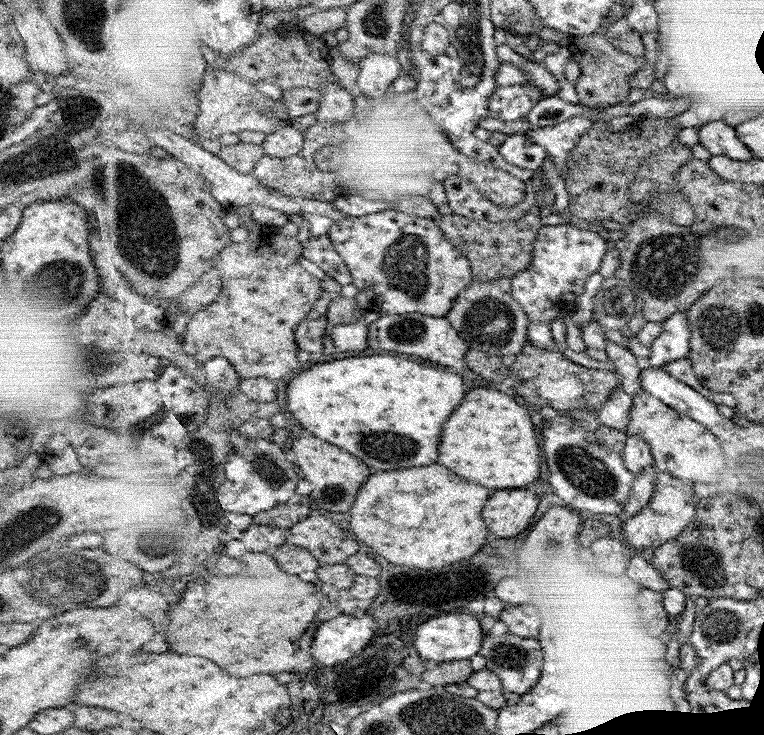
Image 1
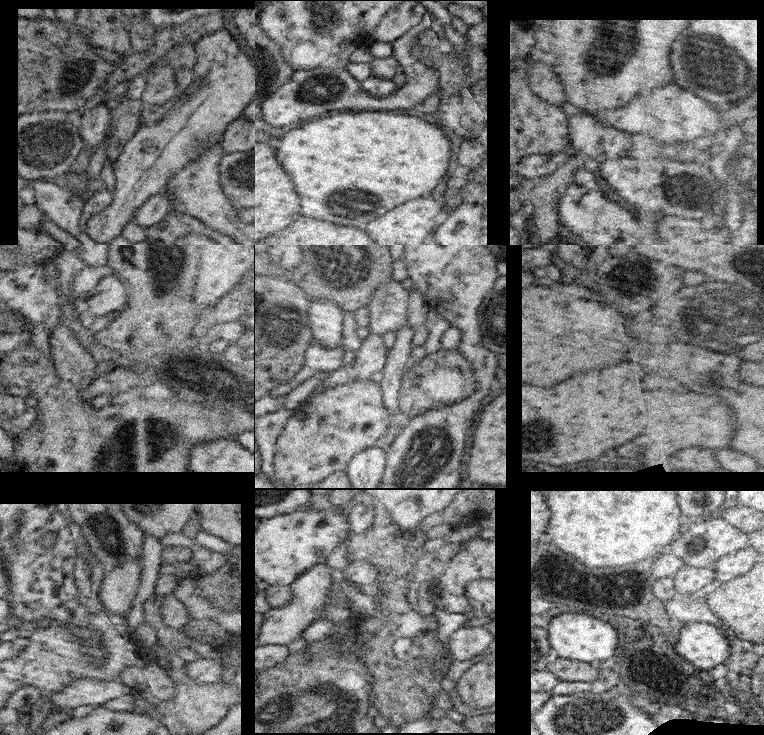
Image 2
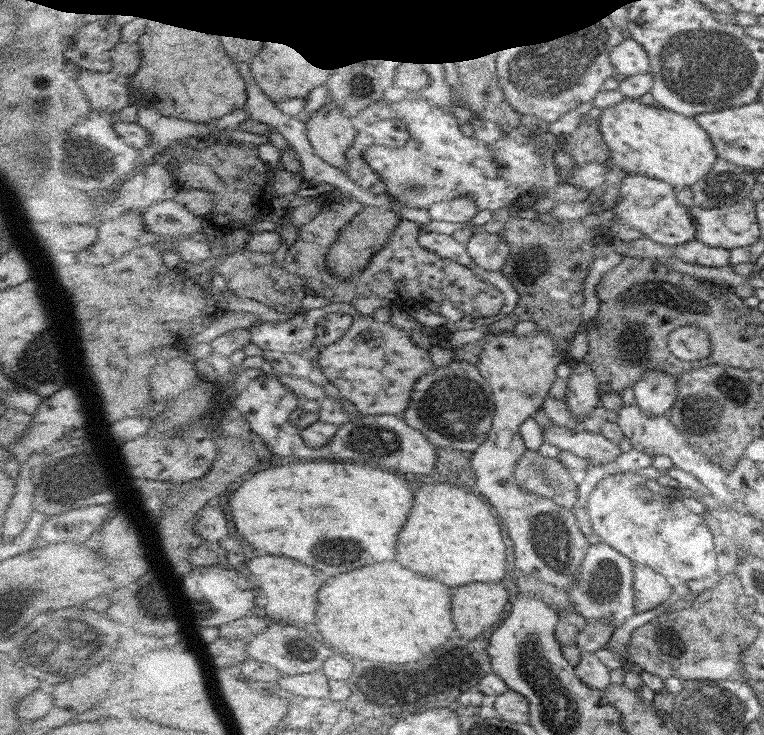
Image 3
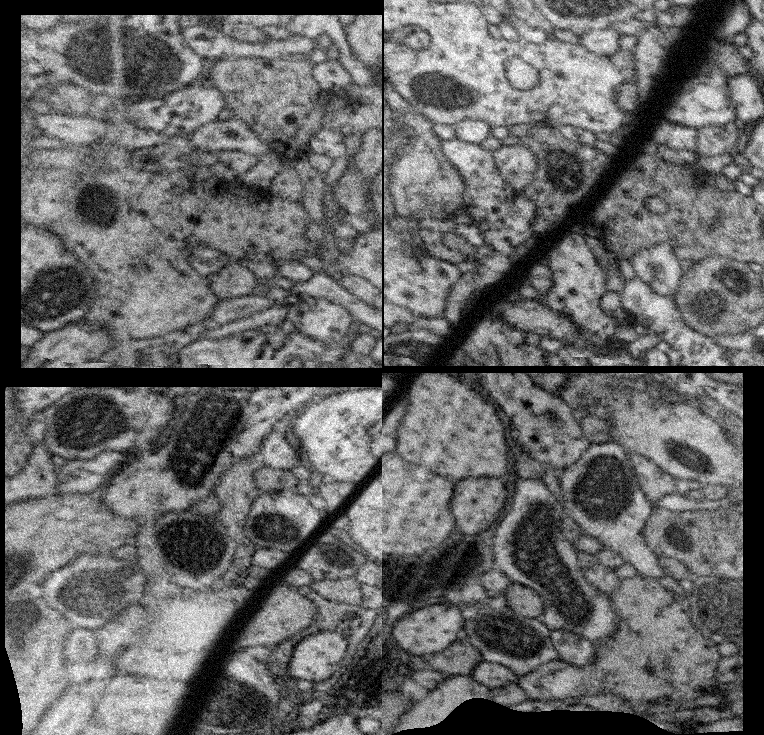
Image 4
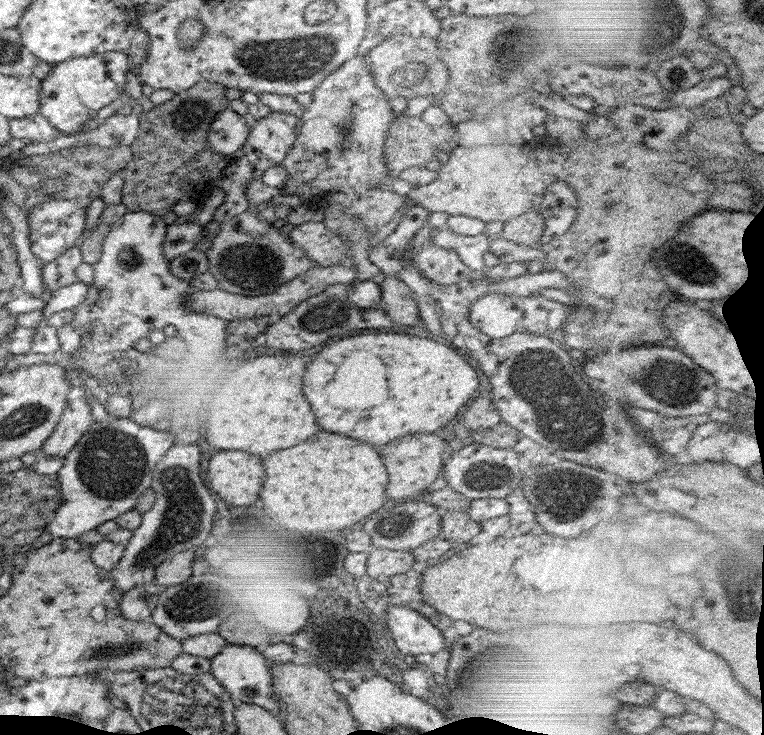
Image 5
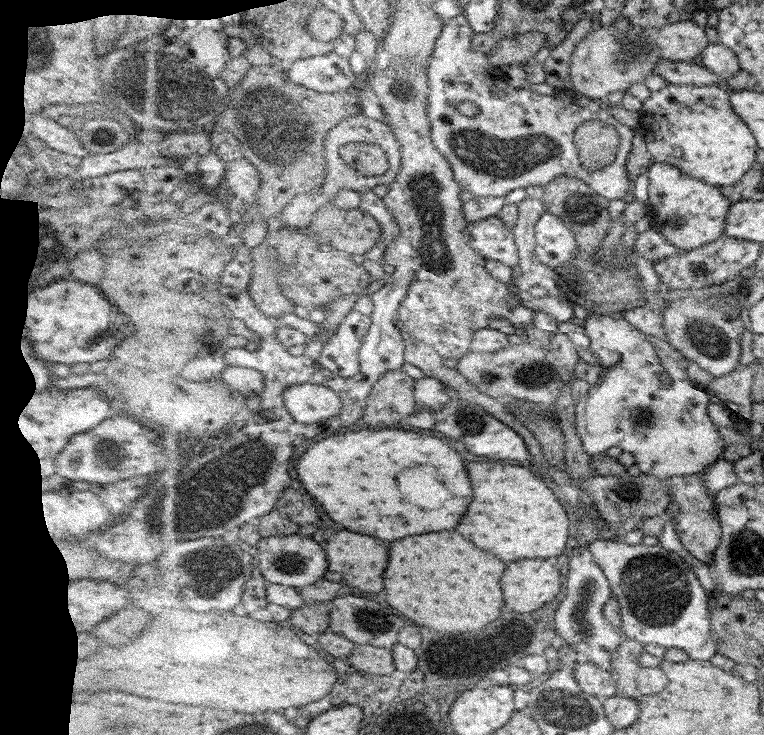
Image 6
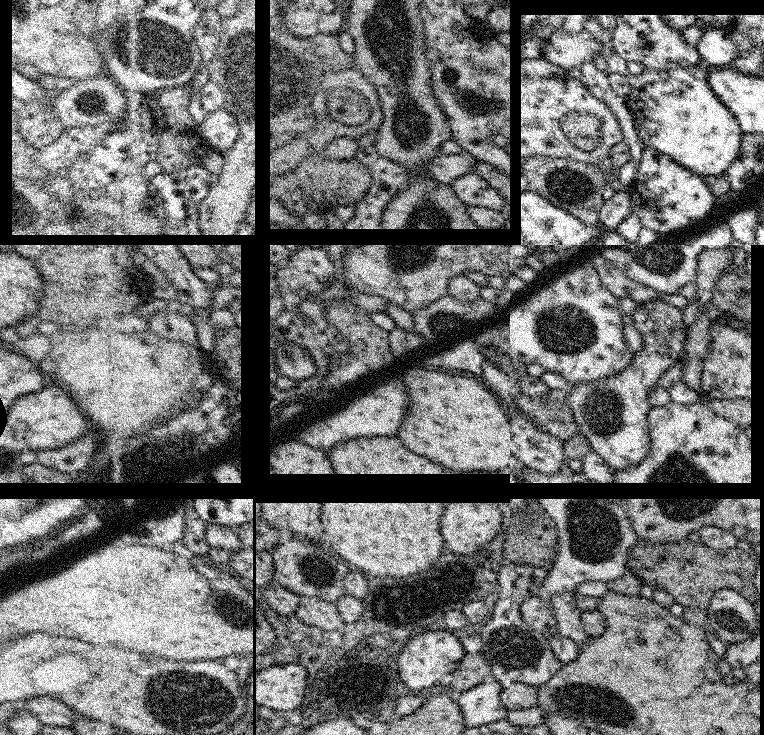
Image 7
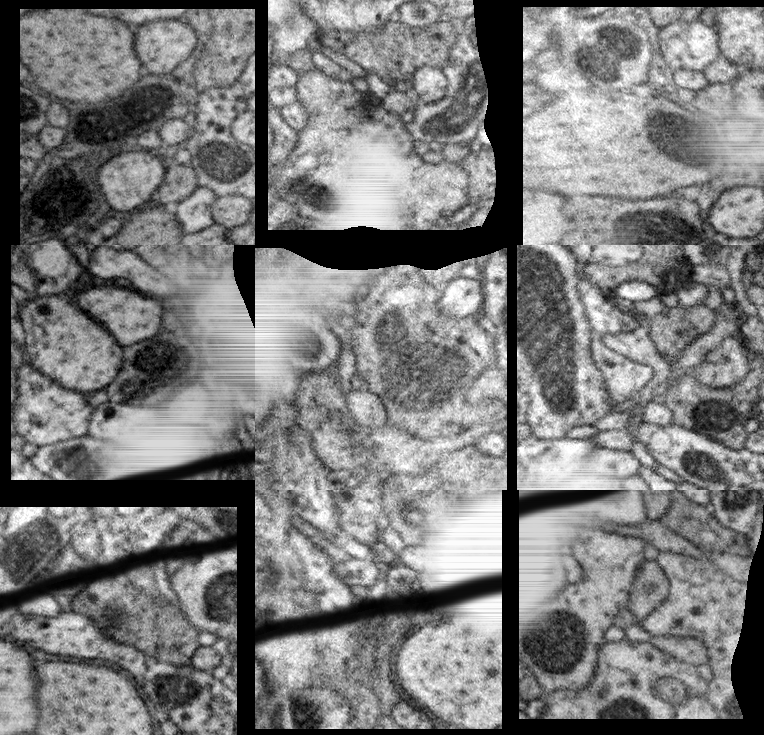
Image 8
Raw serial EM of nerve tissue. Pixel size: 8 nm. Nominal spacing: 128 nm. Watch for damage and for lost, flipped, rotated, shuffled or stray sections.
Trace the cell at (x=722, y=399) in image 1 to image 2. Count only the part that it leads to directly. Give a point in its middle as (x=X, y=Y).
(x=317, y=360)

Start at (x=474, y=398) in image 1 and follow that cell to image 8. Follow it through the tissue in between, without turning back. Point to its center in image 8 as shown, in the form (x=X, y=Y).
(x=89, y=710)

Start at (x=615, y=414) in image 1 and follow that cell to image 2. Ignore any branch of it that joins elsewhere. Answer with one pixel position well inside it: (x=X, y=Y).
(x=398, y=360)

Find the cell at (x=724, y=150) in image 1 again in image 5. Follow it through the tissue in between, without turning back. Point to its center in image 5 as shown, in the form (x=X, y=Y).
(x=75, y=89)

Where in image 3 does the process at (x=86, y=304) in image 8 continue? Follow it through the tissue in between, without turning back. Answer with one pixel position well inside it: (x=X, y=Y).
(x=749, y=136)

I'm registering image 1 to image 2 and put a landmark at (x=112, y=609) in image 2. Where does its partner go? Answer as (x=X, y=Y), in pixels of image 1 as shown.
(x=383, y=77)

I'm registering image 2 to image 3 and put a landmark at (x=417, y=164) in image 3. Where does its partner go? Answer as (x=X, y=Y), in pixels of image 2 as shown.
(x=33, y=573)

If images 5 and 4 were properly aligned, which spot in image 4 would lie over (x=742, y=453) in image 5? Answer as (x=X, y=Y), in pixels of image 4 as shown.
(x=11, y=492)

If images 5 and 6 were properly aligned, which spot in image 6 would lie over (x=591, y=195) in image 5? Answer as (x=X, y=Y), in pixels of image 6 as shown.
(x=211, y=270)

